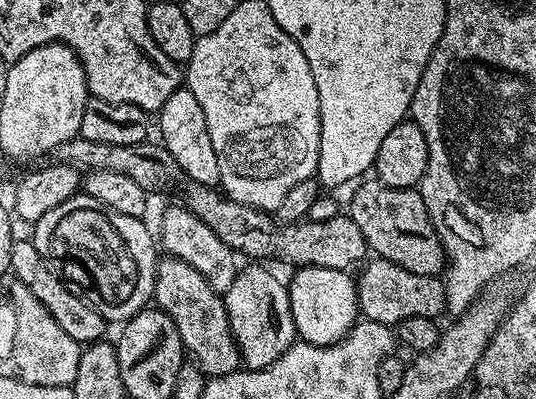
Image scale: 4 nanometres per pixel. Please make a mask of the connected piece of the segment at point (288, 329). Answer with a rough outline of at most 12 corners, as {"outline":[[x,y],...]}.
{"outline":[[263,264],[223,293],[240,360],[265,369],[297,340],[287,284]]}

